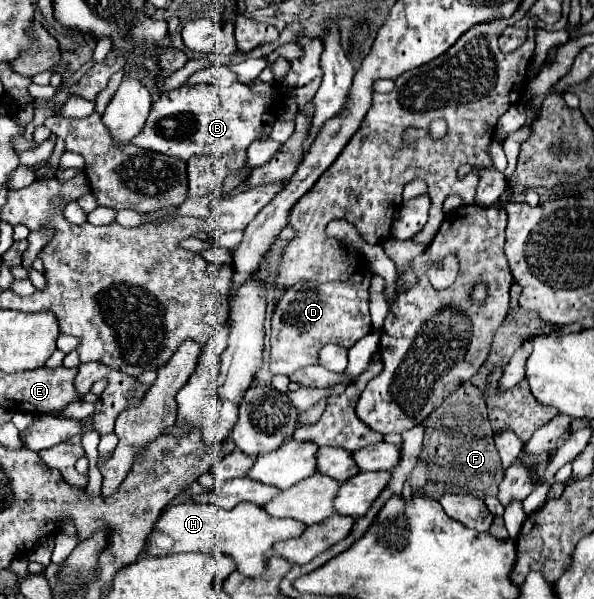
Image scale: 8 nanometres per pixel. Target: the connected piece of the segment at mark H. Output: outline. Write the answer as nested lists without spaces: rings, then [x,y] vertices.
[[[170,504],[160,518],[154,522],[148,534],[146,554],[170,556],[180,552],[202,552],[202,554],[226,554],[234,560],[236,572],[244,576],[262,574],[266,556],[272,552],[272,544],[288,540],[304,532],[304,524],[296,520],[274,520],[266,516],[256,504],[238,504],[238,508],[224,510],[214,504]]]

